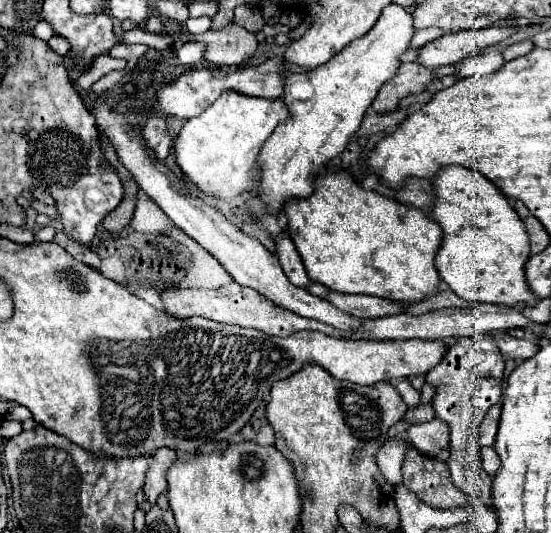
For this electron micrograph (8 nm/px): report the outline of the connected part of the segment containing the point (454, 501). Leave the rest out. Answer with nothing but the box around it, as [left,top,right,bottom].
[402,447,470,509]

